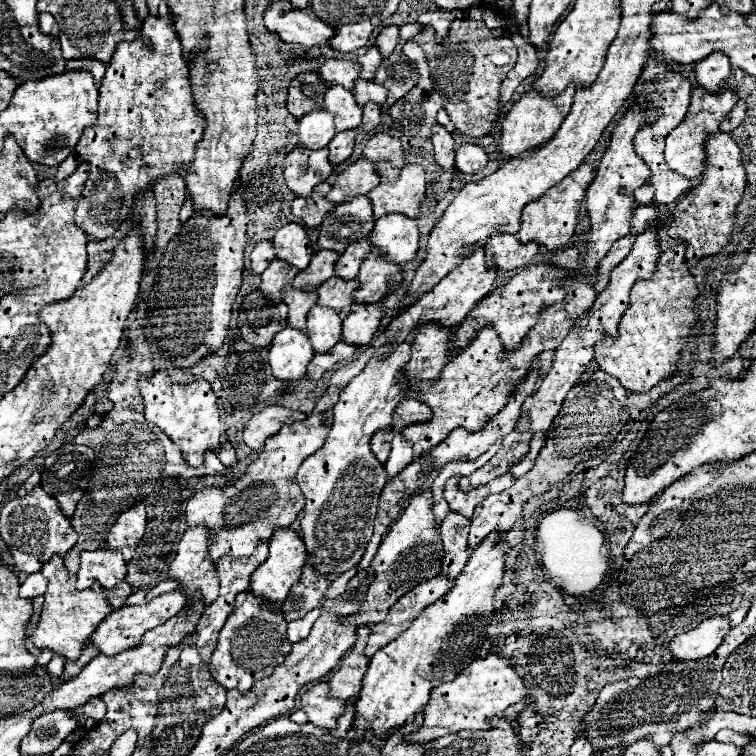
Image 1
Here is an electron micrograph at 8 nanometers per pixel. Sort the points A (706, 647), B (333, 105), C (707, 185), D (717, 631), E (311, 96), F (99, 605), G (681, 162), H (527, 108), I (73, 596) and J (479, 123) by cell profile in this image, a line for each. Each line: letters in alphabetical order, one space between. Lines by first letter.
A D
B
C
E
F I
G
H
J

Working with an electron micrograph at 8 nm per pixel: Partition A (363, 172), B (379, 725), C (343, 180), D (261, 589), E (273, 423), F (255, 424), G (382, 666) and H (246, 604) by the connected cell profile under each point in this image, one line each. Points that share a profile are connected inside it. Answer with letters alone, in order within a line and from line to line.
A C
B G
D
E F
H

